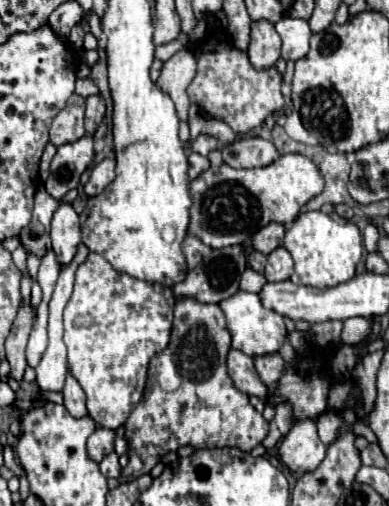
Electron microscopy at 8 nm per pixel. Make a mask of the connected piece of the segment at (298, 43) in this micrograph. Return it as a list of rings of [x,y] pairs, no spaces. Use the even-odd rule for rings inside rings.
[[[282,17],[276,23],[276,31],[282,37],[282,57],[286,61],[296,61],[308,53],[308,41],[312,37],[308,21]]]

